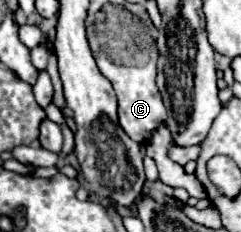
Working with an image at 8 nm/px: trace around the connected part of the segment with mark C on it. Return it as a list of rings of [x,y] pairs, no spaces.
[[[156,51],[150,55],[150,61],[142,67],[126,67],[126,65],[114,65],[106,53],[94,53],[94,59],[100,67],[100,71],[112,81],[114,91],[118,95],[118,119],[122,129],[128,133],[130,139],[138,143],[146,143],[152,135],[152,131],[158,129],[158,125],[166,119],[166,107],[162,103],[162,97],[156,87]]]

